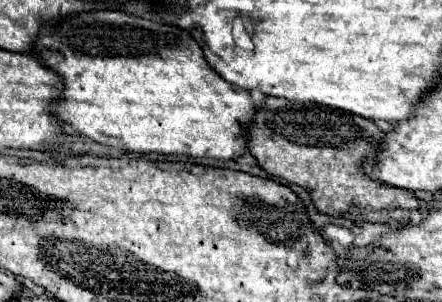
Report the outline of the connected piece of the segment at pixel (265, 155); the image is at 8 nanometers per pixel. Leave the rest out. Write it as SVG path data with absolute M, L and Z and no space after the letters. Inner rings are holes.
M272 96L266 100L264 106L258 106L258 114L248 132L248 148L250 148L250 154L258 160L258 164L268 174L306 188L318 210L332 216L344 216L354 222L404 224L410 220L410 212L420 210L422 202L416 198L416 194L404 188L386 186L374 178L368 178L366 172L362 170L362 162L370 156L376 156L380 152L382 142L384 142L384 132L368 118L342 112L342 110L332 110L326 106L298 104L298 102L290 102L282 98L272 98Z

